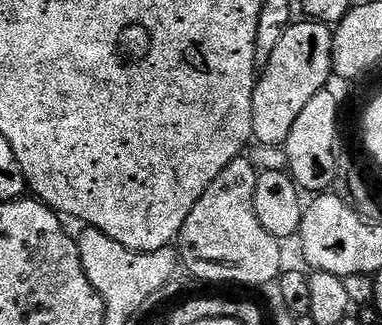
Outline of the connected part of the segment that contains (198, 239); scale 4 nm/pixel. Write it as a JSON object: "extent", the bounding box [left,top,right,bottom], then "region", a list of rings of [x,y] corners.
{"extent":[177,158,284,286],"region":[[[240,158],[229,162],[229,166],[225,166],[225,170],[221,170],[221,174],[217,174],[217,178],[213,178],[213,186],[209,186],[209,190],[205,190],[205,194],[201,194],[201,198],[197,202],[197,206],[193,206],[193,214],[189,214],[189,218],[185,218],[185,226],[179,233],[177,241],[178,247],[181,249],[181,260],[195,276],[200,276],[203,280],[216,280],[219,284],[256,284],[262,286],[265,284],[274,284],[278,281],[281,273],[284,271],[283,252],[280,241],[273,238],[273,234],[269,234],[269,230],[265,230],[265,226],[261,226],[261,221],[257,218],[257,210],[253,210],[253,194],[257,190],[257,178],[259,173],[255,171],[253,166],[246,158]]]}

